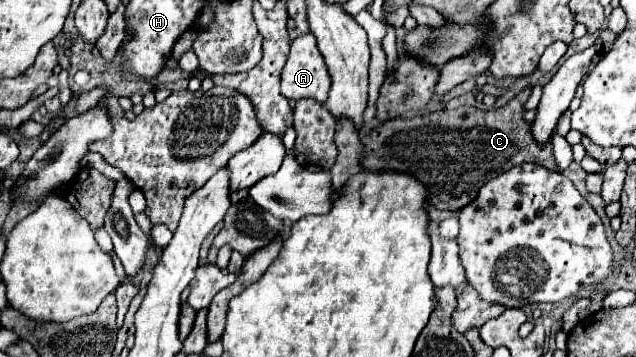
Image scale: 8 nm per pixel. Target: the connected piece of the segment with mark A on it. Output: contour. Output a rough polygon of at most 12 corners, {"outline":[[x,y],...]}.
{"outline":[[311,33],[291,43],[281,73],[289,101],[325,103],[331,77]]}

